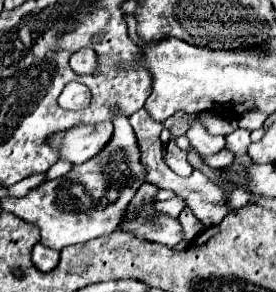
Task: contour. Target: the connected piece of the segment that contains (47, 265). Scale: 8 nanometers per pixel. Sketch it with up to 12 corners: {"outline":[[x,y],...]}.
{"outline":[[35,244],[31,260],[37,270],[49,272],[57,266],[60,251]]}

